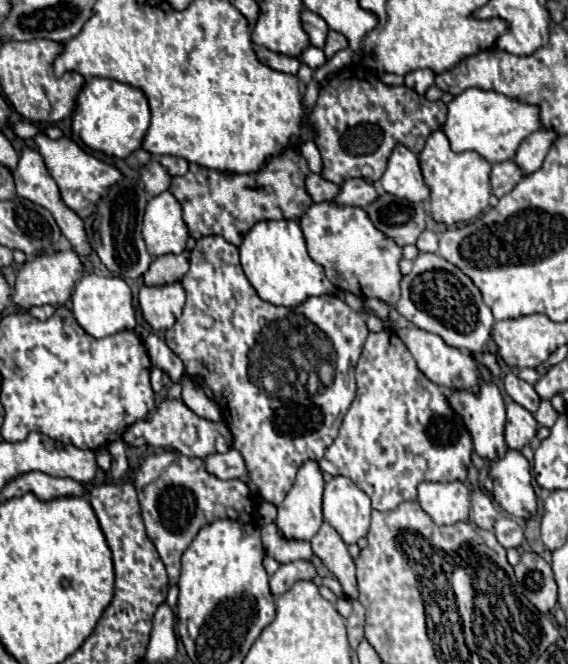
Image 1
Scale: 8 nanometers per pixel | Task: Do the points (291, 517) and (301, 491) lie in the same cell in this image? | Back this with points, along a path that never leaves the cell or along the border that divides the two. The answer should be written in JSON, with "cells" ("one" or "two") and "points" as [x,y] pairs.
{"cells":"one","points":[[300,504]]}

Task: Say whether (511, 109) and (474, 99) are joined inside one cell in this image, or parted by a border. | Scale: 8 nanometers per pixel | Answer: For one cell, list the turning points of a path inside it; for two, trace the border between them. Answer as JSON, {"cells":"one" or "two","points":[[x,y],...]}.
{"cells":"one","points":[[508,106],[486,118]]}

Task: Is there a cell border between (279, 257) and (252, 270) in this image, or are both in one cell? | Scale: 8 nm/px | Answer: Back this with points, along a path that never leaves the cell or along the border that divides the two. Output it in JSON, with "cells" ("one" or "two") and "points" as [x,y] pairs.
{"cells":"one","points":[[274,271]]}

